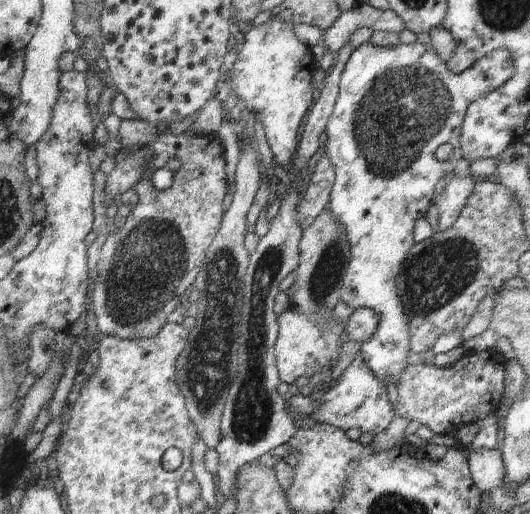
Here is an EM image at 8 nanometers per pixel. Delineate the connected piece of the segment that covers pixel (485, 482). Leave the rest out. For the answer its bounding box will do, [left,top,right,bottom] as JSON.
[467,448,505,493]

